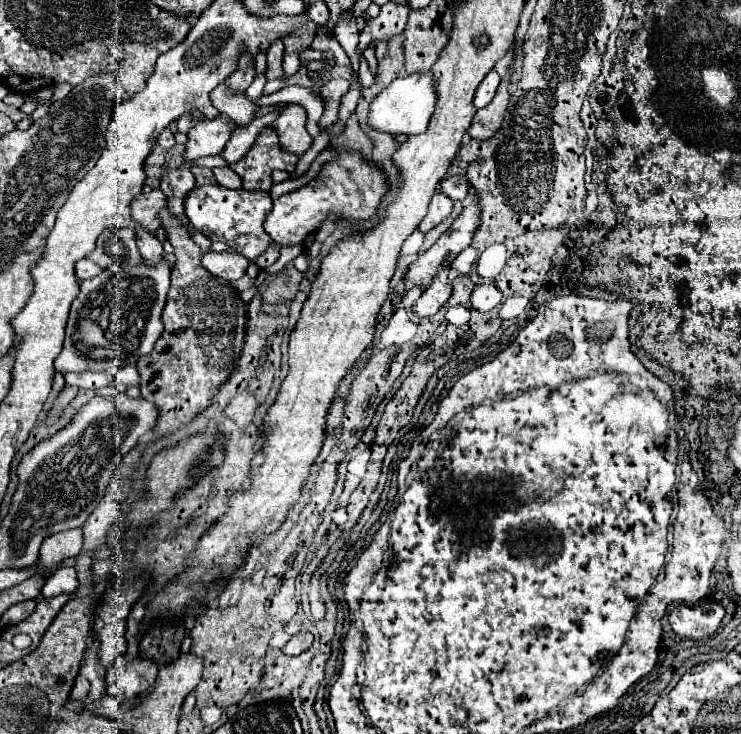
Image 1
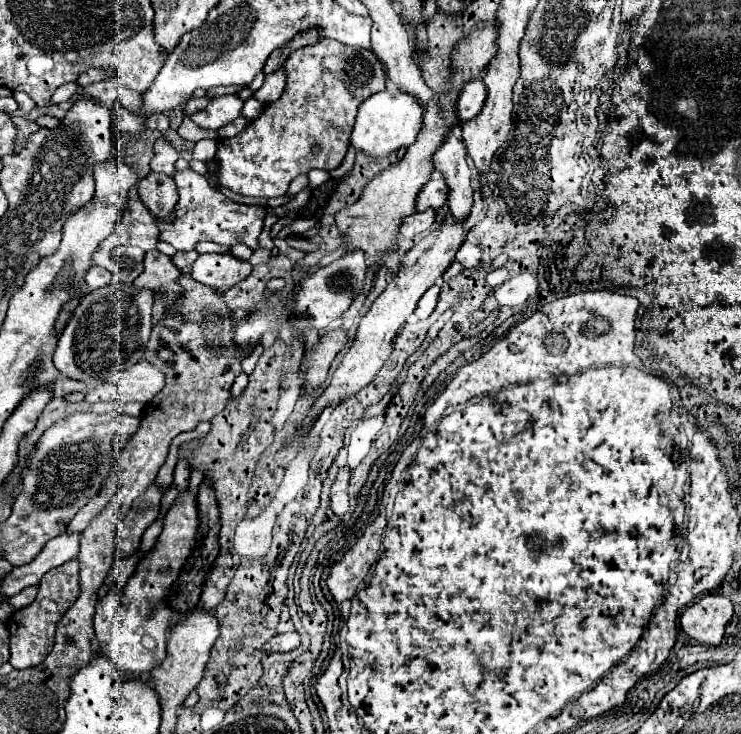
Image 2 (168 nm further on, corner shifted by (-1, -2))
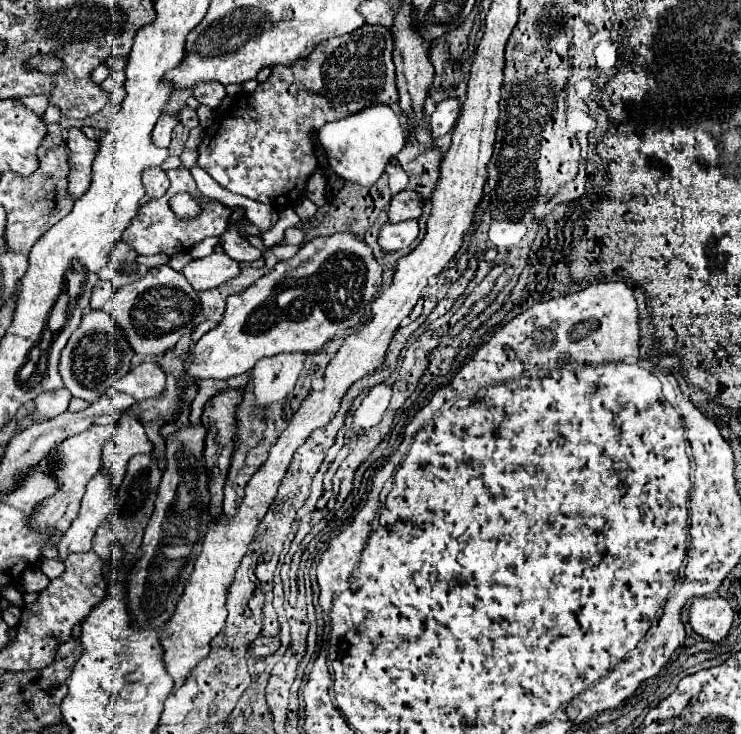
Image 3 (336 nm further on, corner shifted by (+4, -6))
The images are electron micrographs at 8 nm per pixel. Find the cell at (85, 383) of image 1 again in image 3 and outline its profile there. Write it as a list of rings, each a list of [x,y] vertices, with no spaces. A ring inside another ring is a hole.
[[[60,388],[60,390],[54,390],[54,392],[44,392],[44,394],[40,394],[40,396],[34,400],[36,412],[20,422],[20,424],[22,424],[20,430],[28,428],[30,424],[36,424],[36,422],[40,422],[40,420],[48,420],[48,418],[54,418],[54,416],[66,412],[70,398],[72,398],[72,394],[70,394],[66,388]]]

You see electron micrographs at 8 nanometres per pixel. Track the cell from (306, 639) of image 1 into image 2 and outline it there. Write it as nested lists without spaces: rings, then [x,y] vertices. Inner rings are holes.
[[[285,632],[285,634],[275,634],[265,646],[263,650],[267,652],[289,652],[293,648],[297,648],[299,642],[299,634],[297,632]]]

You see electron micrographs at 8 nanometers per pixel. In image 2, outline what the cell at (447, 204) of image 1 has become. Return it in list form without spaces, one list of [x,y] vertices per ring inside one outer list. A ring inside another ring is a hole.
[[[425,210],[425,212],[417,212],[417,214],[409,214],[401,220],[401,234],[405,238],[413,238],[415,234],[421,234],[425,230],[431,228],[431,224],[435,222],[435,210]]]

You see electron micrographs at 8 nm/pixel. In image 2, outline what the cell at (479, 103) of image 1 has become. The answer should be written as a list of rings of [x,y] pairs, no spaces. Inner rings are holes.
[[[469,80],[461,92],[459,92],[459,98],[457,98],[457,118],[459,122],[467,122],[469,118],[477,116],[481,104],[485,102],[485,84],[481,80]]]

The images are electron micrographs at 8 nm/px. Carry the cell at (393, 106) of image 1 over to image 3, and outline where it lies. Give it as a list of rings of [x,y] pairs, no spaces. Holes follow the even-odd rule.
[[[372,104],[344,120],[336,120],[320,128],[320,146],[324,148],[330,168],[350,184],[370,188],[382,174],[390,158],[394,158],[406,144],[406,132],[400,116],[390,104]]]

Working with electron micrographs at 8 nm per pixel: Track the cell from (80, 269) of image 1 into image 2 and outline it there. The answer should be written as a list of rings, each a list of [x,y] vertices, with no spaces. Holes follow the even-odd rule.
[[[93,266],[93,268],[87,272],[85,280],[87,280],[87,286],[89,286],[91,290],[97,290],[97,288],[107,286],[107,284],[111,282],[111,276],[113,276],[113,274],[111,274],[109,270],[99,268],[99,266]]]

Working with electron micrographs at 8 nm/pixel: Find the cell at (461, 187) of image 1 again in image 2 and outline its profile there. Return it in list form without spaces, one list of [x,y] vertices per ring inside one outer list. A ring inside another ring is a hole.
[[[433,176],[417,194],[417,200],[415,200],[415,212],[423,212],[427,208],[441,208],[445,206],[445,196],[447,196],[447,190],[445,190],[445,180],[441,180],[441,176]]]

